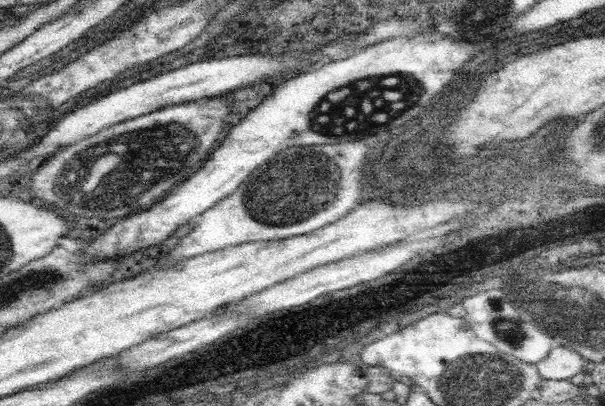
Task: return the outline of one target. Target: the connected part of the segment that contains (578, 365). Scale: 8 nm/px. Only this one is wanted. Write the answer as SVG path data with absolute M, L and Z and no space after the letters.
M554 345L548 354L536 362L540 376L548 380L569 380L584 371L586 360L571 348Z

